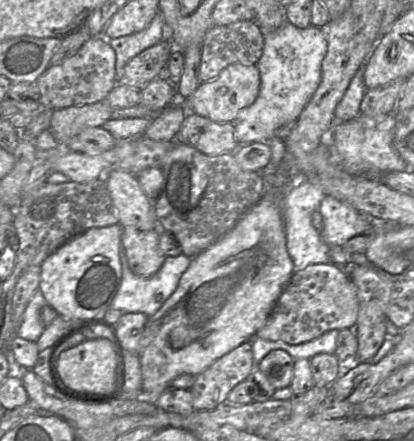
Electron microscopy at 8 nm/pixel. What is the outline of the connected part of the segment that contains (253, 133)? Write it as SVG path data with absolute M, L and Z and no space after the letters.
M285 21L277 30L264 33L263 38L263 54L256 64L260 73L259 94L233 121L239 145L284 139L286 130L298 119L321 81L322 61L328 48L321 28L311 25L301 29Z

